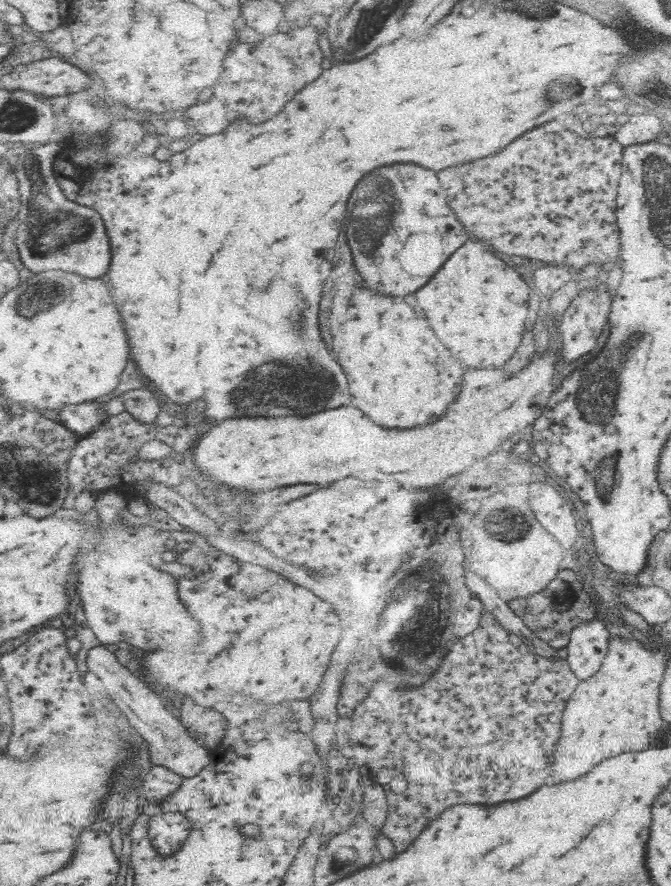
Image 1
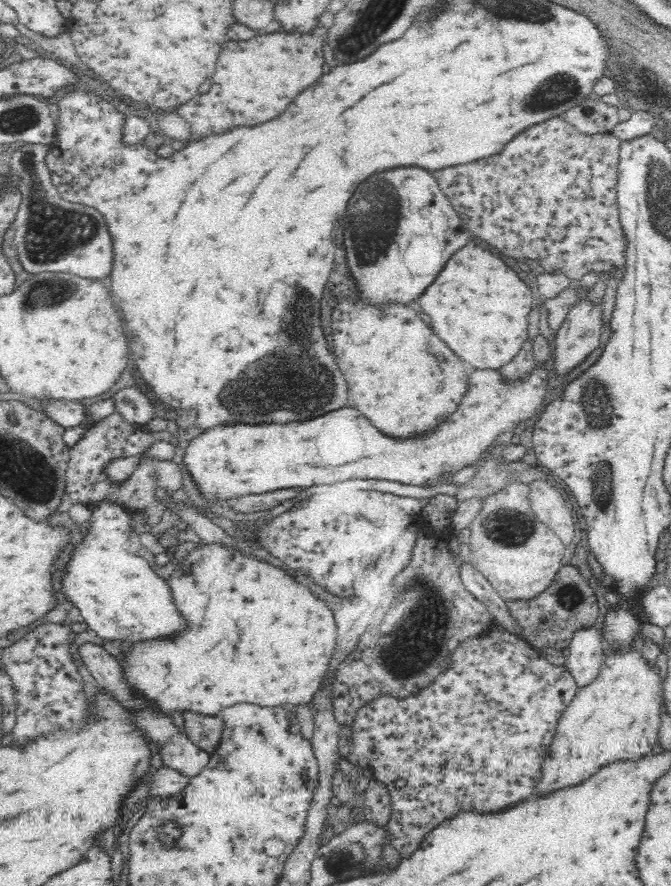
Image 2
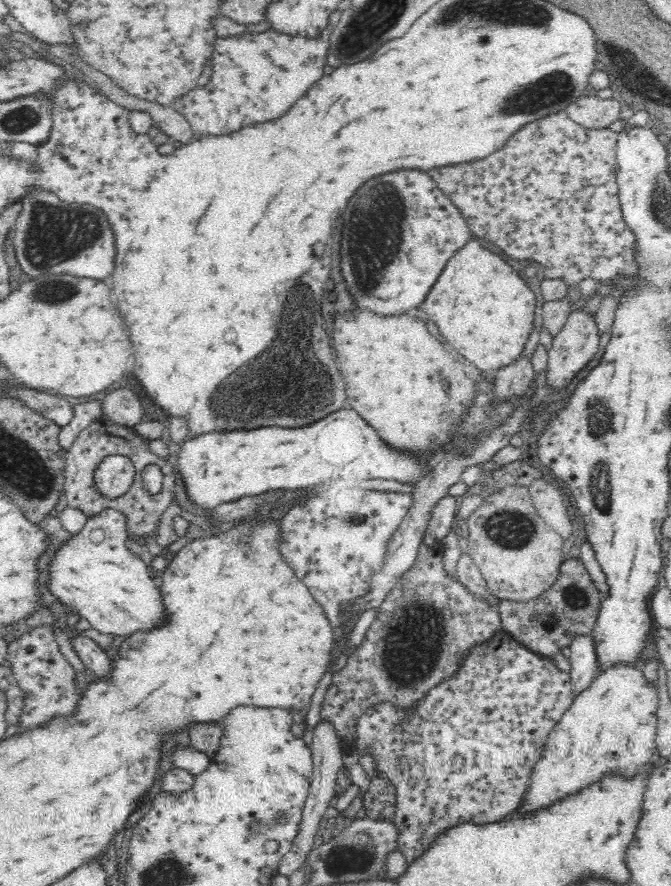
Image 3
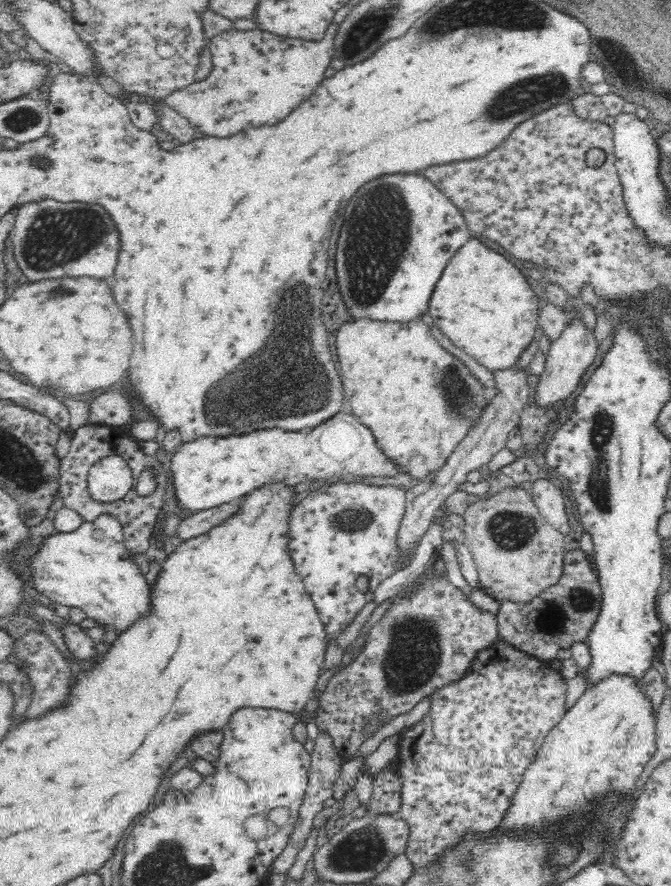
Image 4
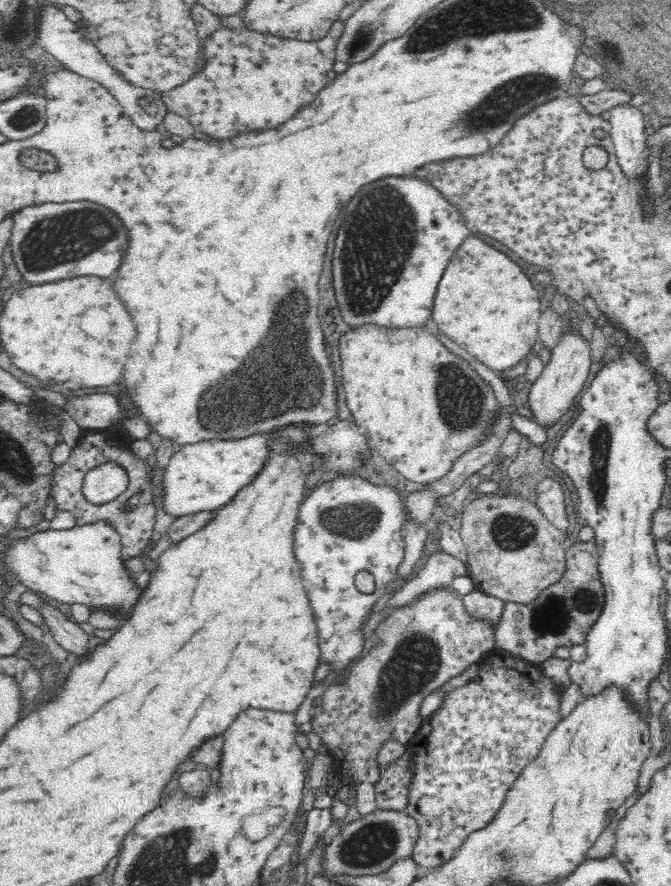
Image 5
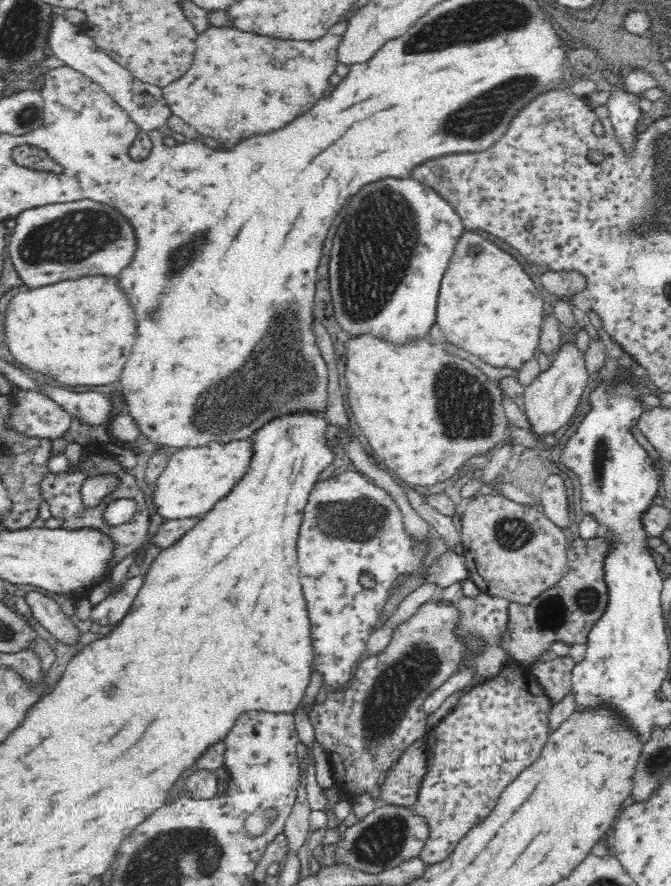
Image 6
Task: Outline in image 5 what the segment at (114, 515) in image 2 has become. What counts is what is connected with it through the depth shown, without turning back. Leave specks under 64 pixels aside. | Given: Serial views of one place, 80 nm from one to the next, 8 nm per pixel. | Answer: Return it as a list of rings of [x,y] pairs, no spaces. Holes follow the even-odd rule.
[[[108,519],[92,524],[83,524],[70,530],[40,531],[29,537],[17,537],[16,542],[7,548],[5,545],[4,566],[12,576],[29,589],[42,592],[44,596],[57,600],[60,604],[84,604],[91,613],[110,613],[116,615],[123,623],[130,619],[143,598],[145,590],[134,580],[124,564],[122,556],[121,536],[116,527]]]

